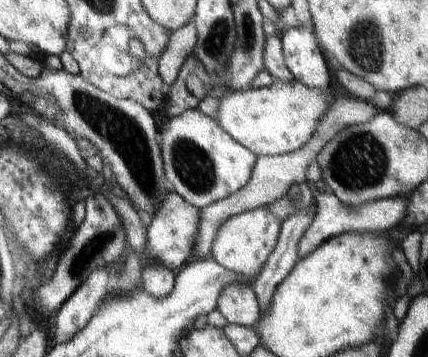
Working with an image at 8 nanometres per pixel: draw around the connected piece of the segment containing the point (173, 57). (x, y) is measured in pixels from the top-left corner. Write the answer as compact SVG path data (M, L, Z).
M194 18L184 27L172 31L168 44L162 51L158 61L159 75L166 86L171 86L188 56L193 54L197 43L197 28Z

